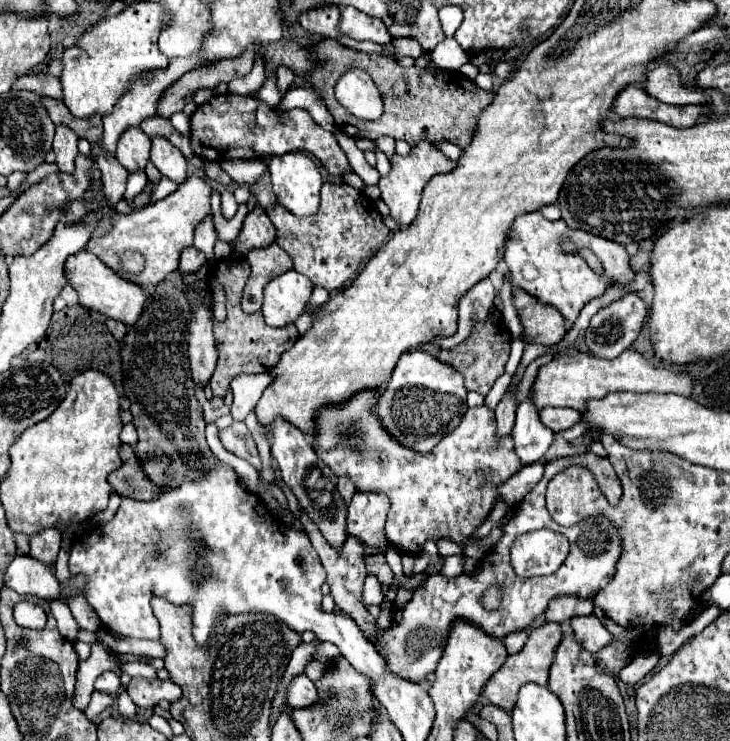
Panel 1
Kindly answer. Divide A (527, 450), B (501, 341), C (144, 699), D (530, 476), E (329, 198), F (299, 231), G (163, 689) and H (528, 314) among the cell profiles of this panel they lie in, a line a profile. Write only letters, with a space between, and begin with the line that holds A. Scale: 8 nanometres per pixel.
A
B
C G
D
E F
H

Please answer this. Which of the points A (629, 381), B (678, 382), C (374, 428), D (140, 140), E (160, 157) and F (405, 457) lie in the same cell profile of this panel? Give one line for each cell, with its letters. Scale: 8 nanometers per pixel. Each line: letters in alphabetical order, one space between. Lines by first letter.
A B
C F
D
E

